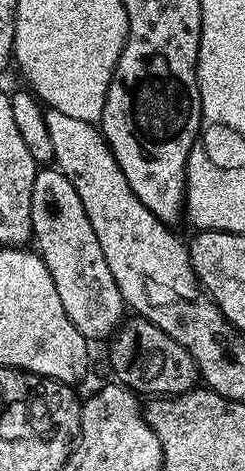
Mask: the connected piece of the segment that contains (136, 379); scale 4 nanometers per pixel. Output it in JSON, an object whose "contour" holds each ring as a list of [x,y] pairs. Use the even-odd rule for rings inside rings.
{"contour":[[[140,317],[126,318],[117,328],[109,345],[112,378],[138,396],[182,395],[198,386],[199,376],[195,357],[191,357],[191,353],[187,353],[187,349],[183,349],[179,341],[167,337],[167,333],[163,333],[163,329],[159,329],[151,321]]]}

